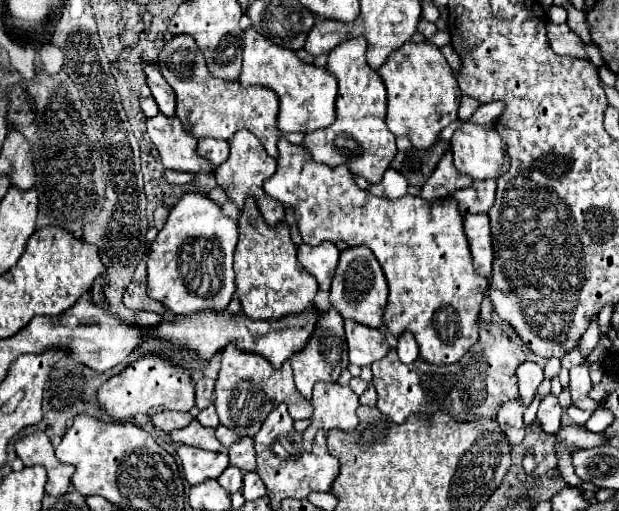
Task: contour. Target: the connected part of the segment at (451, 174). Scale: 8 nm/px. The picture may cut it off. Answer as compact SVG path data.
M451 149L439 161L433 174L422 186L420 197L431 201L452 194L457 188L467 188L473 180L467 174L459 174L453 163Z

